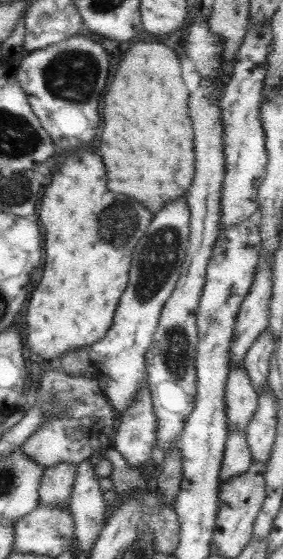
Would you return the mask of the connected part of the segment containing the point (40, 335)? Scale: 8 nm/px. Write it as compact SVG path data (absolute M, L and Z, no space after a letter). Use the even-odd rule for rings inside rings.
M90 149L68 155L64 165L52 173L52 181L42 195L44 195L42 203L38 203L40 205L38 219L46 231L44 233L46 265L44 277L30 297L26 313L28 329L24 331L24 347L32 353L37 353L45 361L51 361L66 354L68 350L90 347L110 329L120 296L128 285L134 245L148 229L153 215L134 197L108 191L102 157Z

